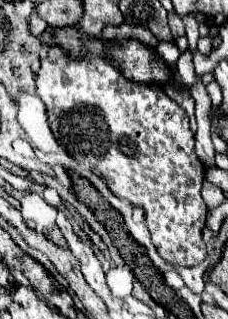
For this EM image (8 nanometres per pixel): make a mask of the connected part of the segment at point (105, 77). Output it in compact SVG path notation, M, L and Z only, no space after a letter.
M85 39L87 47L89 47L89 55L87 59L83 61L73 61L69 59L57 45L49 47L49 51L45 53L45 57L41 59L41 69L37 73L37 95L41 97L41 101L45 103L47 107L47 115L49 115L49 127L57 139L57 143L79 163L87 163L91 167L91 171L95 171L101 179L105 179L107 187L119 197L119 199L127 199L131 201L133 205L139 205L143 207L145 211L145 217L147 217L147 227L151 231L151 239L153 239L153 245L157 249L157 253L169 261L171 265L181 265L181 267L195 267L195 263L201 263L205 257L207 257L207 245L203 243L203 227L205 227L205 217L207 217L207 205L201 197L201 183L203 183L203 173L205 173L205 167L203 163L199 161L199 157L195 155L195 137L189 129L189 117L187 113L173 101L165 95L165 91L159 91L159 87L139 87L139 83L127 83L127 79L123 79L123 75L119 75L119 71L105 59L105 51L109 49L111 43L105 43L101 39Z

